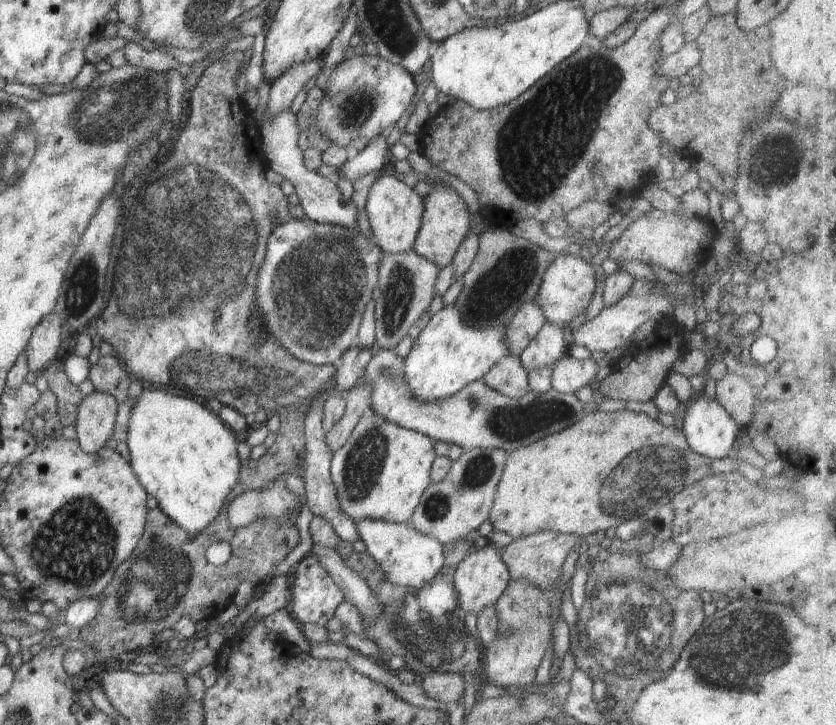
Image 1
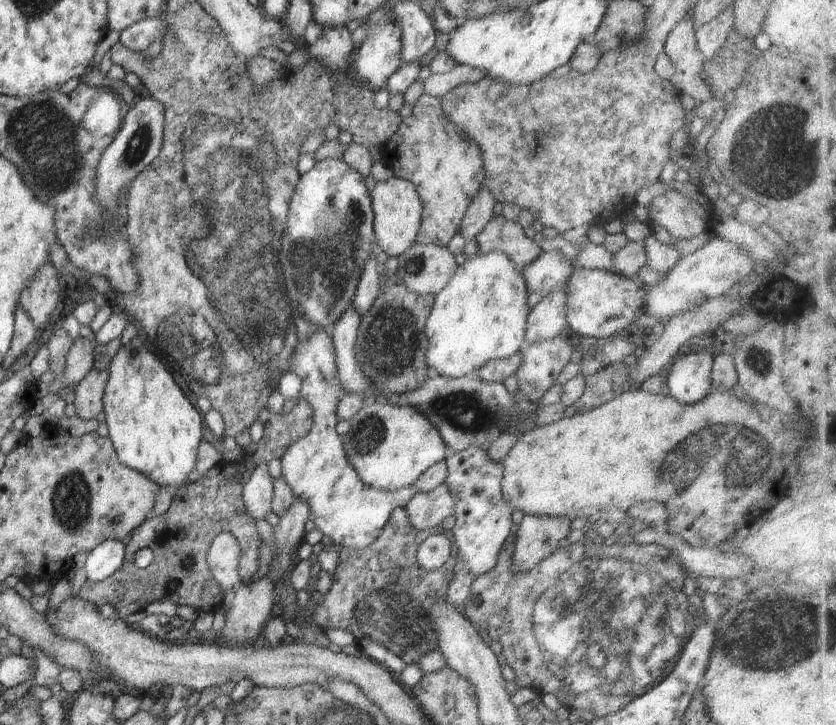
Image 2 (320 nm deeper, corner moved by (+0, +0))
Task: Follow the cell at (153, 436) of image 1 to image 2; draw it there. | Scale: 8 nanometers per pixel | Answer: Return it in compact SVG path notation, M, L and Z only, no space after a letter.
M140 335L132 338L128 344L122 345L110 362L108 368L110 376L103 398L108 438L113 443L116 456L124 466L140 471L140 474L148 476L160 487L184 486L193 476L198 448L204 440L202 438L203 415L197 406L188 400L174 381L172 374L156 359L151 349L152 345L143 335Z

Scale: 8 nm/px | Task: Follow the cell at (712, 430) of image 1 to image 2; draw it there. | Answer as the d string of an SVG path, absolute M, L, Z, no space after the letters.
M700 346L681 351L672 361L668 392L676 402L688 406L706 400L714 390L711 382L712 357Z

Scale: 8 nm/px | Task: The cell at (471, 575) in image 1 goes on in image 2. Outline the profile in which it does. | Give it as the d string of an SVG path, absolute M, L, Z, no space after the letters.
M468 446L448 457L445 464L448 470L445 484L454 496L456 524L452 530L459 556L468 574L478 578L496 566L500 550L511 535L513 512L508 502L504 502L502 498L502 463L492 462L486 450L478 446Z

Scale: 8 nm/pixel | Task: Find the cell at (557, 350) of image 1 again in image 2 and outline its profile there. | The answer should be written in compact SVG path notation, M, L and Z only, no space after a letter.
M564 287L550 292L540 304L529 310L527 342L542 342L567 334L565 326L566 290Z

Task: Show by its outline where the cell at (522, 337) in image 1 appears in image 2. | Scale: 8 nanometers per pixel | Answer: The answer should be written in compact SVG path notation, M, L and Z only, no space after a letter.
M544 252L530 266L524 268L524 278L528 308L540 304L550 292L564 287L576 267L560 252Z

